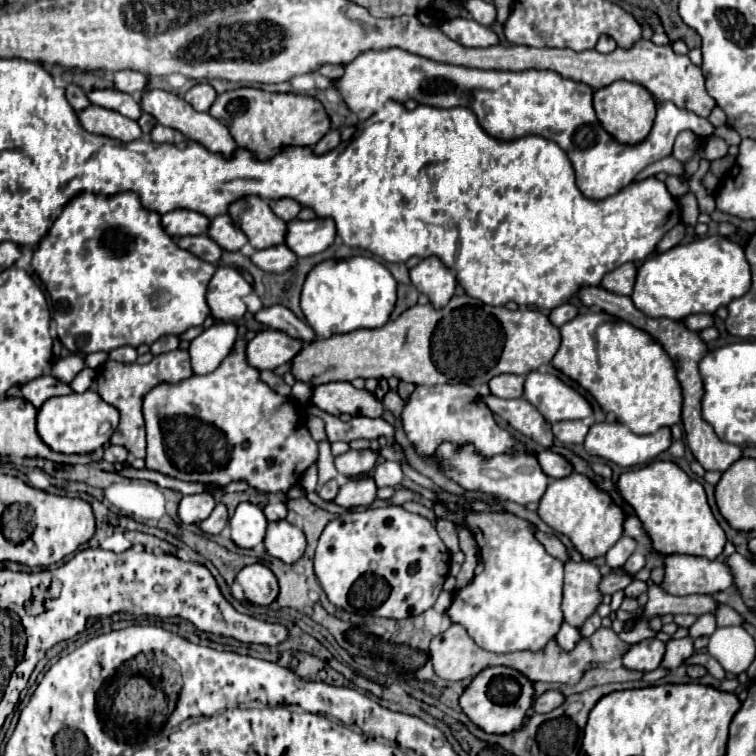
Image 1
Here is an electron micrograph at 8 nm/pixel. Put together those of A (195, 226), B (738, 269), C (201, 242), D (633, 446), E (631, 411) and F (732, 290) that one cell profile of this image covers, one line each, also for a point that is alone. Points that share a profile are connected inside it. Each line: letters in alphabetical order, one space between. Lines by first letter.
A
B F
C
D
E

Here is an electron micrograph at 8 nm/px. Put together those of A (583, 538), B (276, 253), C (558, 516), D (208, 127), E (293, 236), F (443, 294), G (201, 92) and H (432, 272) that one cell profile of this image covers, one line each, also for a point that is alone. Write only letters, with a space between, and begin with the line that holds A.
A C
B
D
E
F H
G

